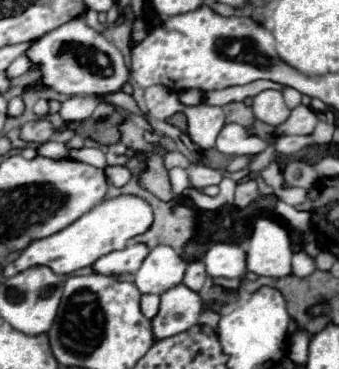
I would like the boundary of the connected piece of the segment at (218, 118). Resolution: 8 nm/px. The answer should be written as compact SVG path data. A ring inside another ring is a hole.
M202 104L202 106L194 106L194 108L184 108L184 114L188 118L190 140L202 150L214 148L216 136L222 130L222 126L226 124L224 110Z

